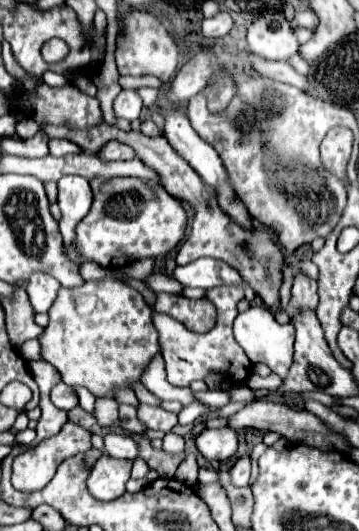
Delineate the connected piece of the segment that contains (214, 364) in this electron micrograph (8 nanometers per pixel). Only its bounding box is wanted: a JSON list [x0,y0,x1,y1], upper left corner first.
[153,286,251,386]

